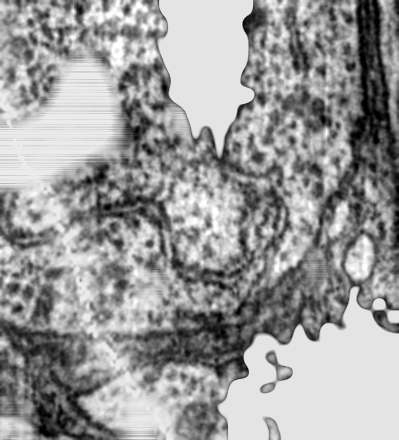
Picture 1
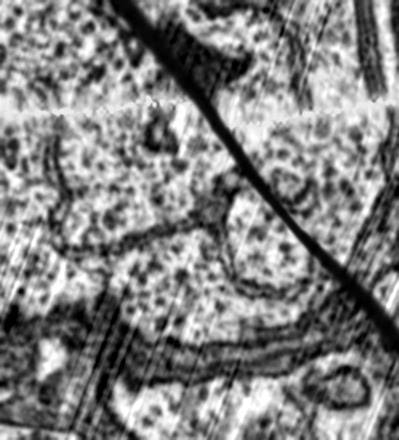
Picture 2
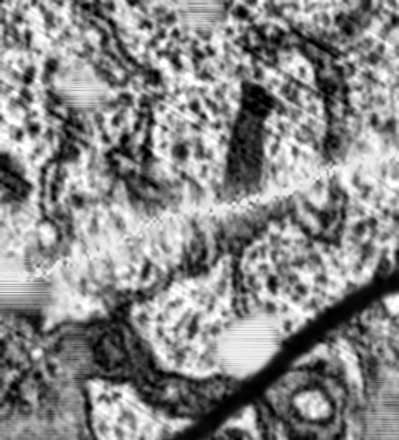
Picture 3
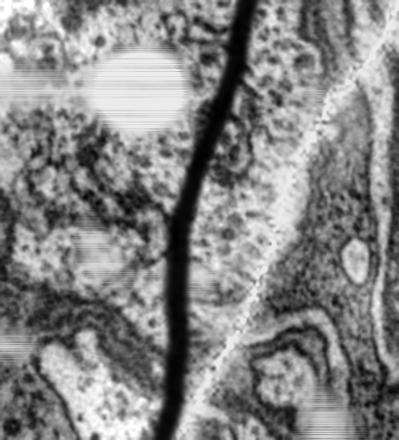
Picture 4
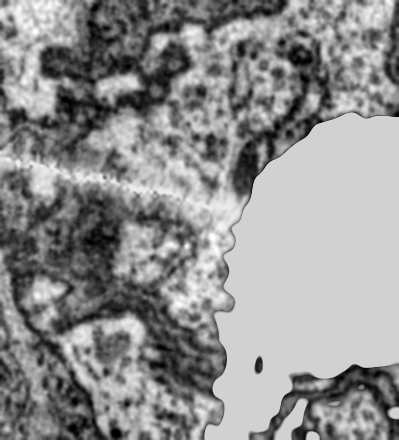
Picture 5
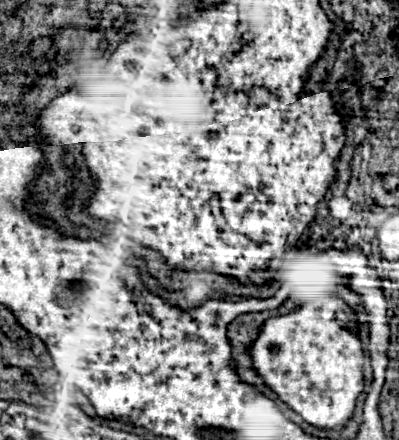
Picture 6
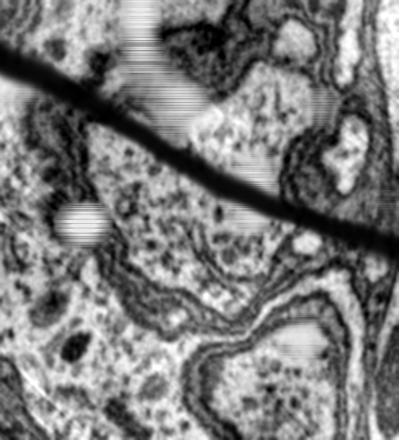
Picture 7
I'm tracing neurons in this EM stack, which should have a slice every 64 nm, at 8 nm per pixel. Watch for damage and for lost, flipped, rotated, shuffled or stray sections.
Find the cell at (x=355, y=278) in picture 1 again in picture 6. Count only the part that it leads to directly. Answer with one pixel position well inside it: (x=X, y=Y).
(x=393, y=234)

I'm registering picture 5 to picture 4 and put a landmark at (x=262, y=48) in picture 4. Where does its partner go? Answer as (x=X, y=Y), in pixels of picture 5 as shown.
(x=364, y=80)

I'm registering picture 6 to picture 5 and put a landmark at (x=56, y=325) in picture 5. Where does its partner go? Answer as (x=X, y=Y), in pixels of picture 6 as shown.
(x=13, y=271)

